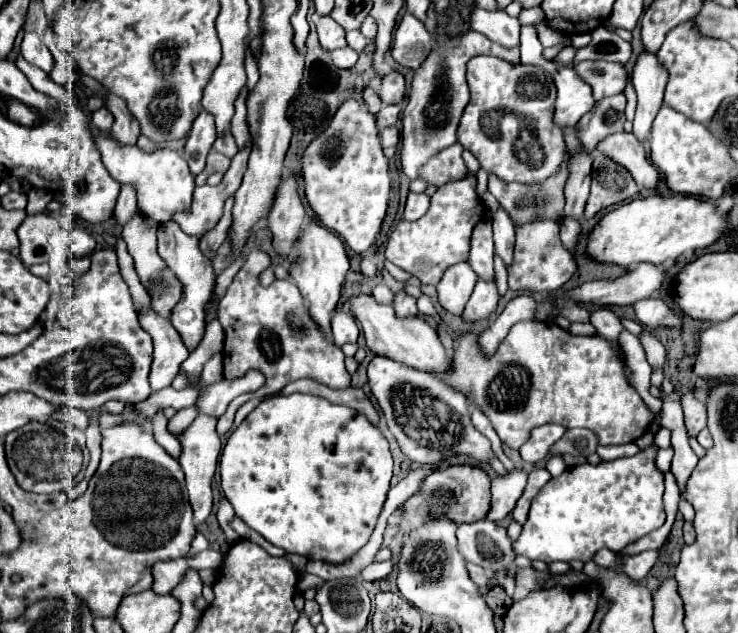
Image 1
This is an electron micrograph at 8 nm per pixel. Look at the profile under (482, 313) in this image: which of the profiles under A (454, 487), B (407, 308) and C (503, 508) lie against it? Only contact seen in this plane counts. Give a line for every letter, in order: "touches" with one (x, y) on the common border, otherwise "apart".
A: apart
B: apart
C: apart

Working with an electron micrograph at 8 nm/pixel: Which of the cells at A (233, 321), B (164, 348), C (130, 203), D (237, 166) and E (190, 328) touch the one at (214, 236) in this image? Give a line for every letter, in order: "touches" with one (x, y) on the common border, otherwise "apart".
A: apart
B: apart
C: apart
D: touches (220, 217)
E: touches (202, 251)

